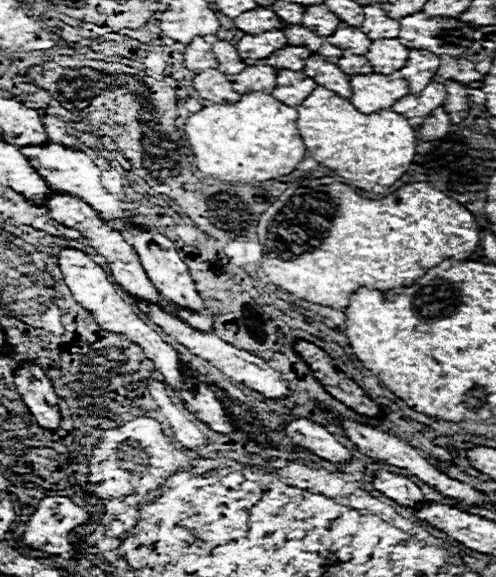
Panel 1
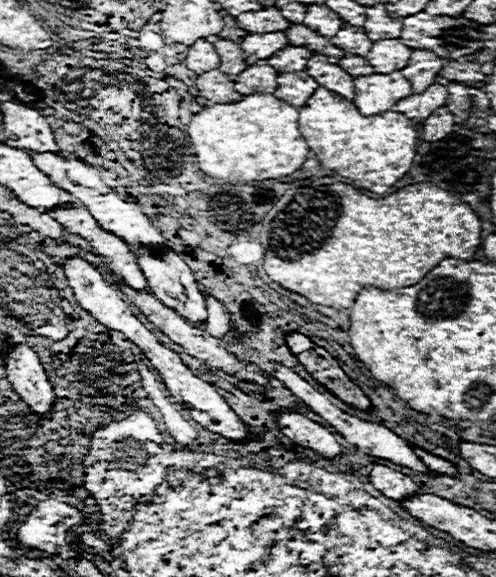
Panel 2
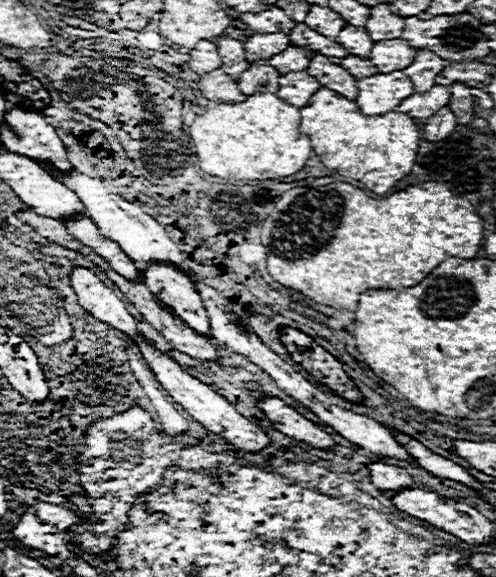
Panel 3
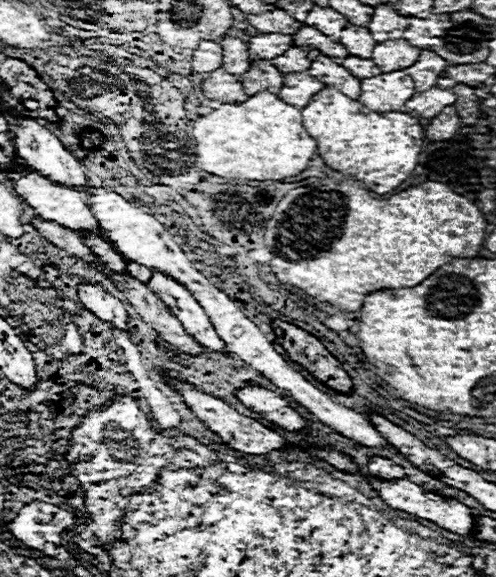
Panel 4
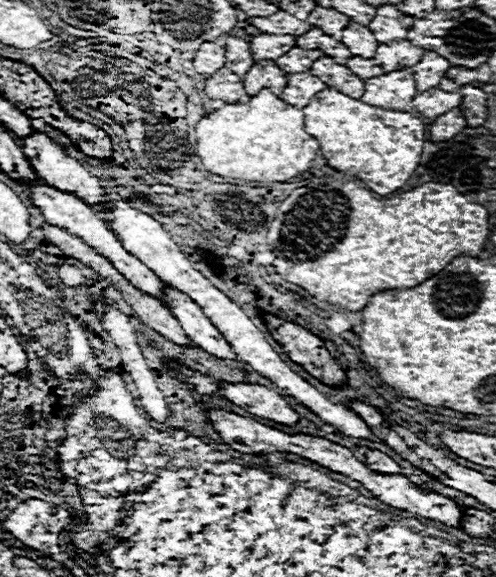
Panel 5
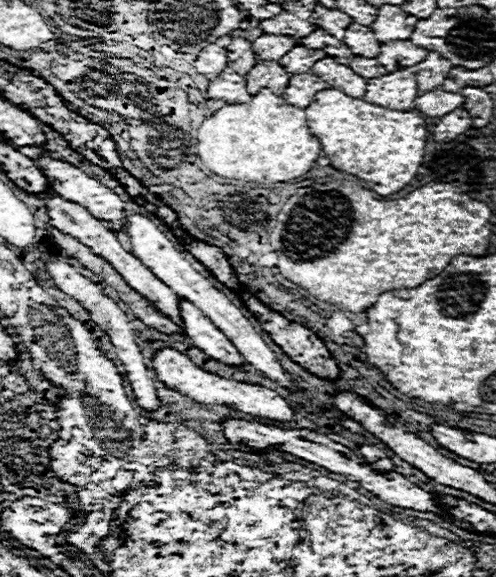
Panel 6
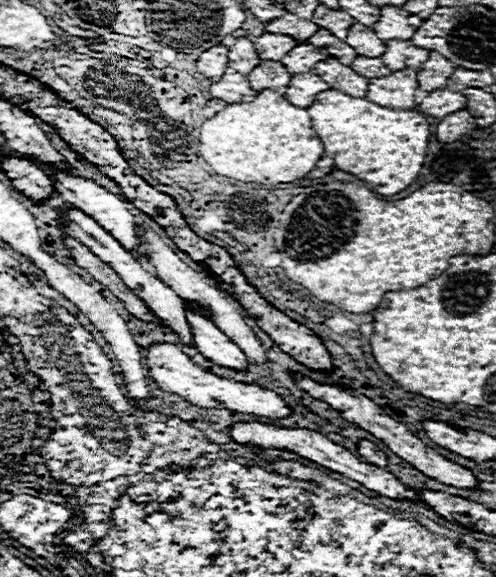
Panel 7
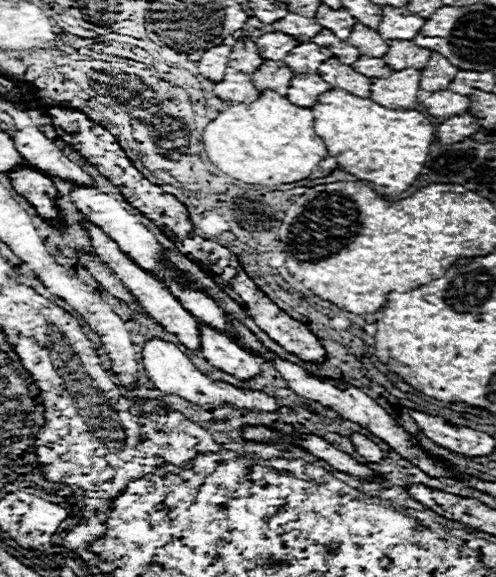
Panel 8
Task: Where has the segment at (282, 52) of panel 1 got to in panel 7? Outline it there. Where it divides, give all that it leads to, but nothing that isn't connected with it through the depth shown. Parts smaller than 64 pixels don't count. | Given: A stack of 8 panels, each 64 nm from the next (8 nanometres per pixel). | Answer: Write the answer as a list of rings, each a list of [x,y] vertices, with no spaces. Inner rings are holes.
[[[298,44],[280,62],[286,66],[290,74],[300,74],[300,72],[310,72],[318,60],[324,60],[328,56],[330,54],[322,48],[314,48],[310,44]]]

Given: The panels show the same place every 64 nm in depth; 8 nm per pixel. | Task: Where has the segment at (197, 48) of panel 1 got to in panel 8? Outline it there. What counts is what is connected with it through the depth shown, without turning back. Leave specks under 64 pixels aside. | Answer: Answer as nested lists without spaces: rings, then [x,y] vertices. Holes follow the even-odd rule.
[[[214,46],[210,50],[206,50],[202,54],[202,58],[196,62],[198,64],[198,72],[208,78],[208,80],[222,80],[226,68],[228,68],[228,56],[230,56],[232,48],[230,46]]]

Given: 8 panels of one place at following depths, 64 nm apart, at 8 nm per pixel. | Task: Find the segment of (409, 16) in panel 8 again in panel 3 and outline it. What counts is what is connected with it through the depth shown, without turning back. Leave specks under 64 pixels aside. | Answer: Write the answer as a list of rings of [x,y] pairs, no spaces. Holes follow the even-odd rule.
[[[372,6],[370,18],[366,22],[366,30],[374,42],[378,40],[392,40],[400,38],[404,28],[404,18],[394,16],[388,6]]]

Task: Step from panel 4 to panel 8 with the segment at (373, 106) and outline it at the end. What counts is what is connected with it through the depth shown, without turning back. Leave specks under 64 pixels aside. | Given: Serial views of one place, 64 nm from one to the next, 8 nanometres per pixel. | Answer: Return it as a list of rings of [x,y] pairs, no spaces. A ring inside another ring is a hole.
[[[404,68],[388,78],[374,78],[370,100],[386,108],[416,108],[416,92],[420,88],[420,70]]]

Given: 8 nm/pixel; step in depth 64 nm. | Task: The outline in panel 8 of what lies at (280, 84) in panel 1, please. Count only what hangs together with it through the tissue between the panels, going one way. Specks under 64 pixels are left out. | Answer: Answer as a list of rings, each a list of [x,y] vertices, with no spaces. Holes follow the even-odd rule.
[[[296,74],[290,82],[286,98],[302,108],[312,108],[318,96],[328,90],[332,90],[332,86],[326,84],[318,74]]]

